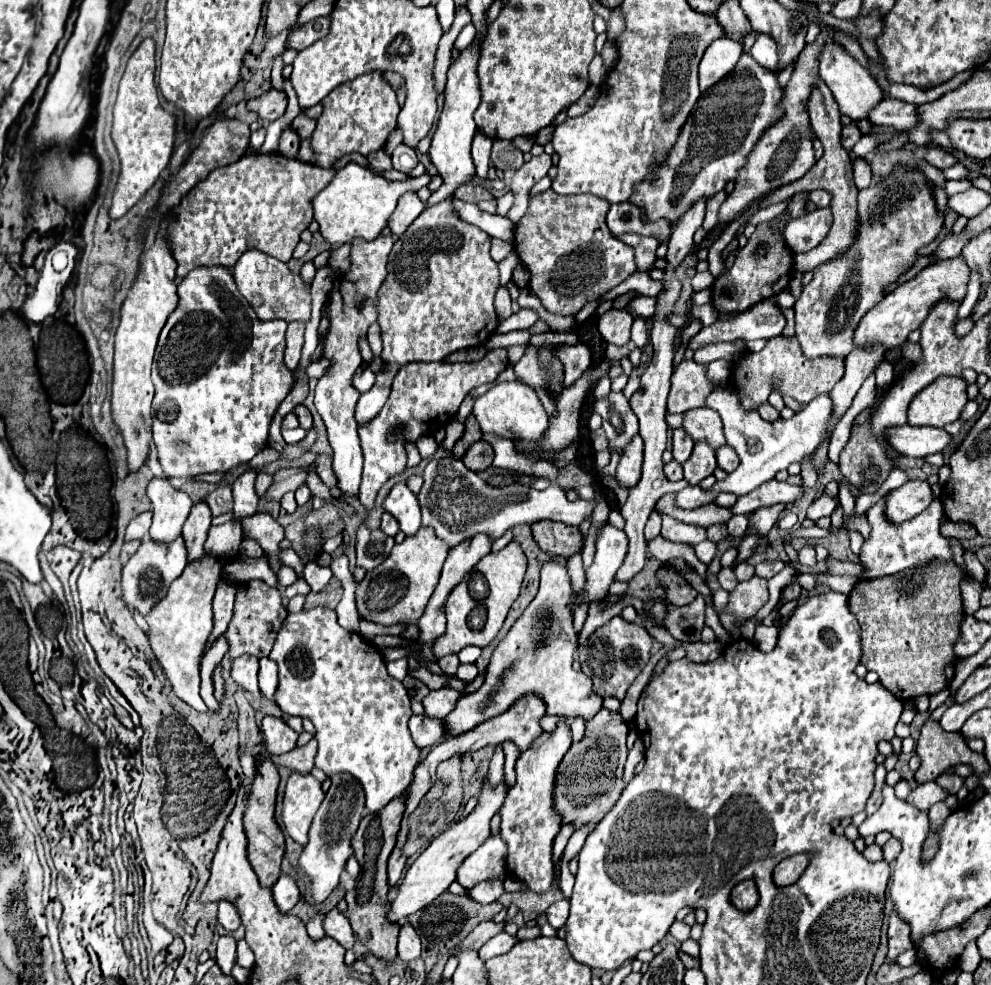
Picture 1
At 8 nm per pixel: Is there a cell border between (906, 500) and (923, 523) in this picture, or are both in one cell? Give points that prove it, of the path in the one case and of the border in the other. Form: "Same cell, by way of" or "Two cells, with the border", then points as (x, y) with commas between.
Two cells, with the border (886, 519), (893, 525), (907, 523), (908, 520), (912, 521), (914, 517), (926, 510), (933, 500)

